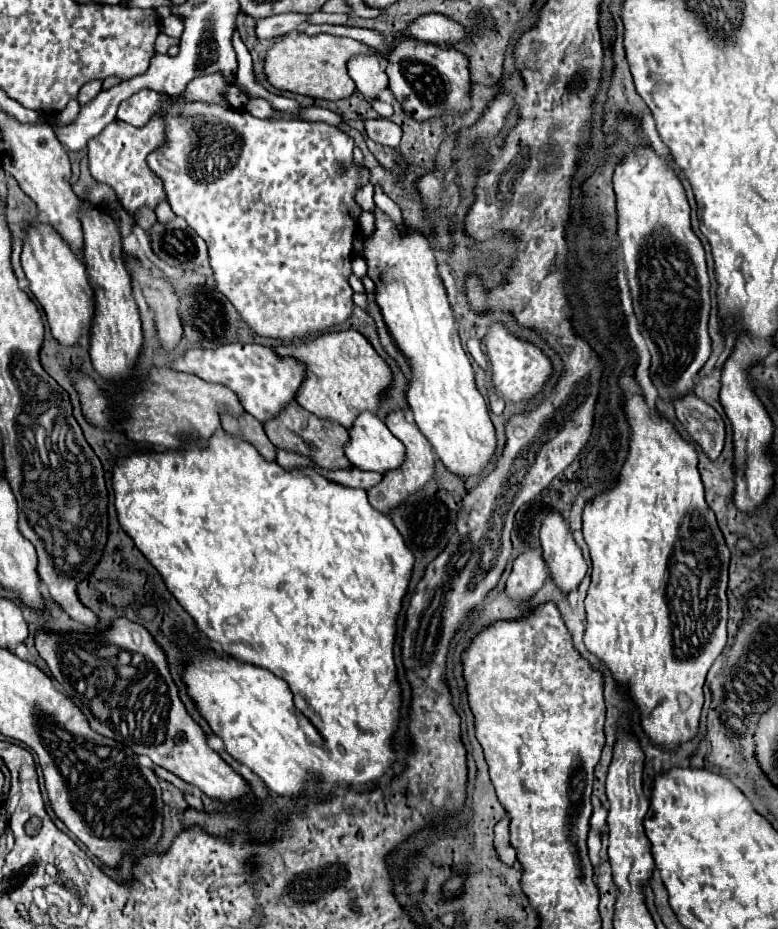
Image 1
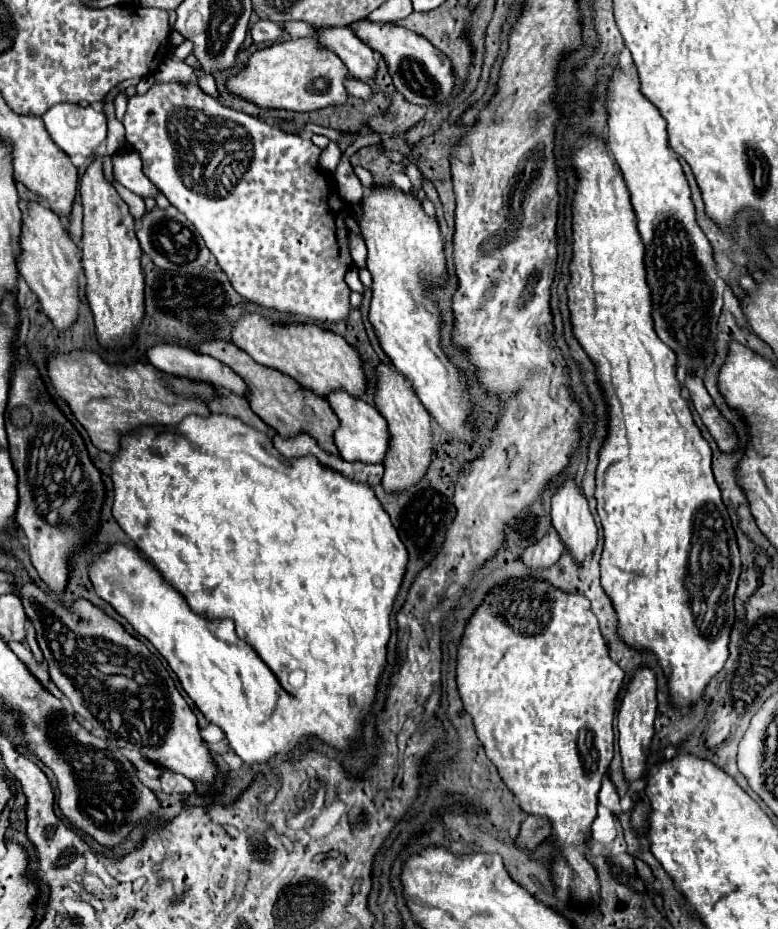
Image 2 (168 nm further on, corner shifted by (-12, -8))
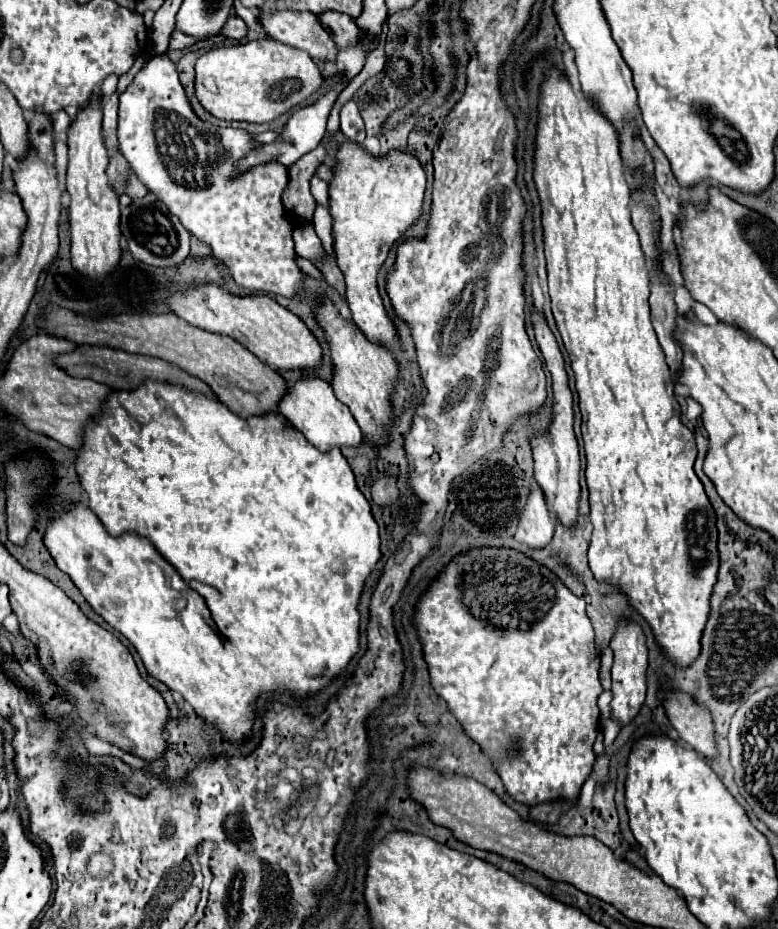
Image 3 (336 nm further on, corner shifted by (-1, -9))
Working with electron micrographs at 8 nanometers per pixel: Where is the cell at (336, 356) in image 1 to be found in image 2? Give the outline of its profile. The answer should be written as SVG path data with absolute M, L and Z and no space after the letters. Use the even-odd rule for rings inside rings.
M245 314L241 324L233 330L233 344L241 346L255 362L275 368L291 376L301 388L327 398L335 390L343 390L355 400L365 394L367 374L365 362L357 348L353 348L343 336L329 330L321 330L315 324L305 326L279 326L261 318L259 314Z

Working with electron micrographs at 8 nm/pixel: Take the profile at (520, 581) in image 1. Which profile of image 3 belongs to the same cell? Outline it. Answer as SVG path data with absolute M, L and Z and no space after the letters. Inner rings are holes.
M532 483L528 501L518 521L516 539L530 547L544 547L554 535L554 519L546 507L546 499L538 483Z

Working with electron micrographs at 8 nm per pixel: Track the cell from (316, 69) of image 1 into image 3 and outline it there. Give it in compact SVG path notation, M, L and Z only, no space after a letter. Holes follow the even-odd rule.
M270 39L210 49L196 61L194 93L204 111L224 121L268 123L302 103L320 85L320 67L308 53Z

